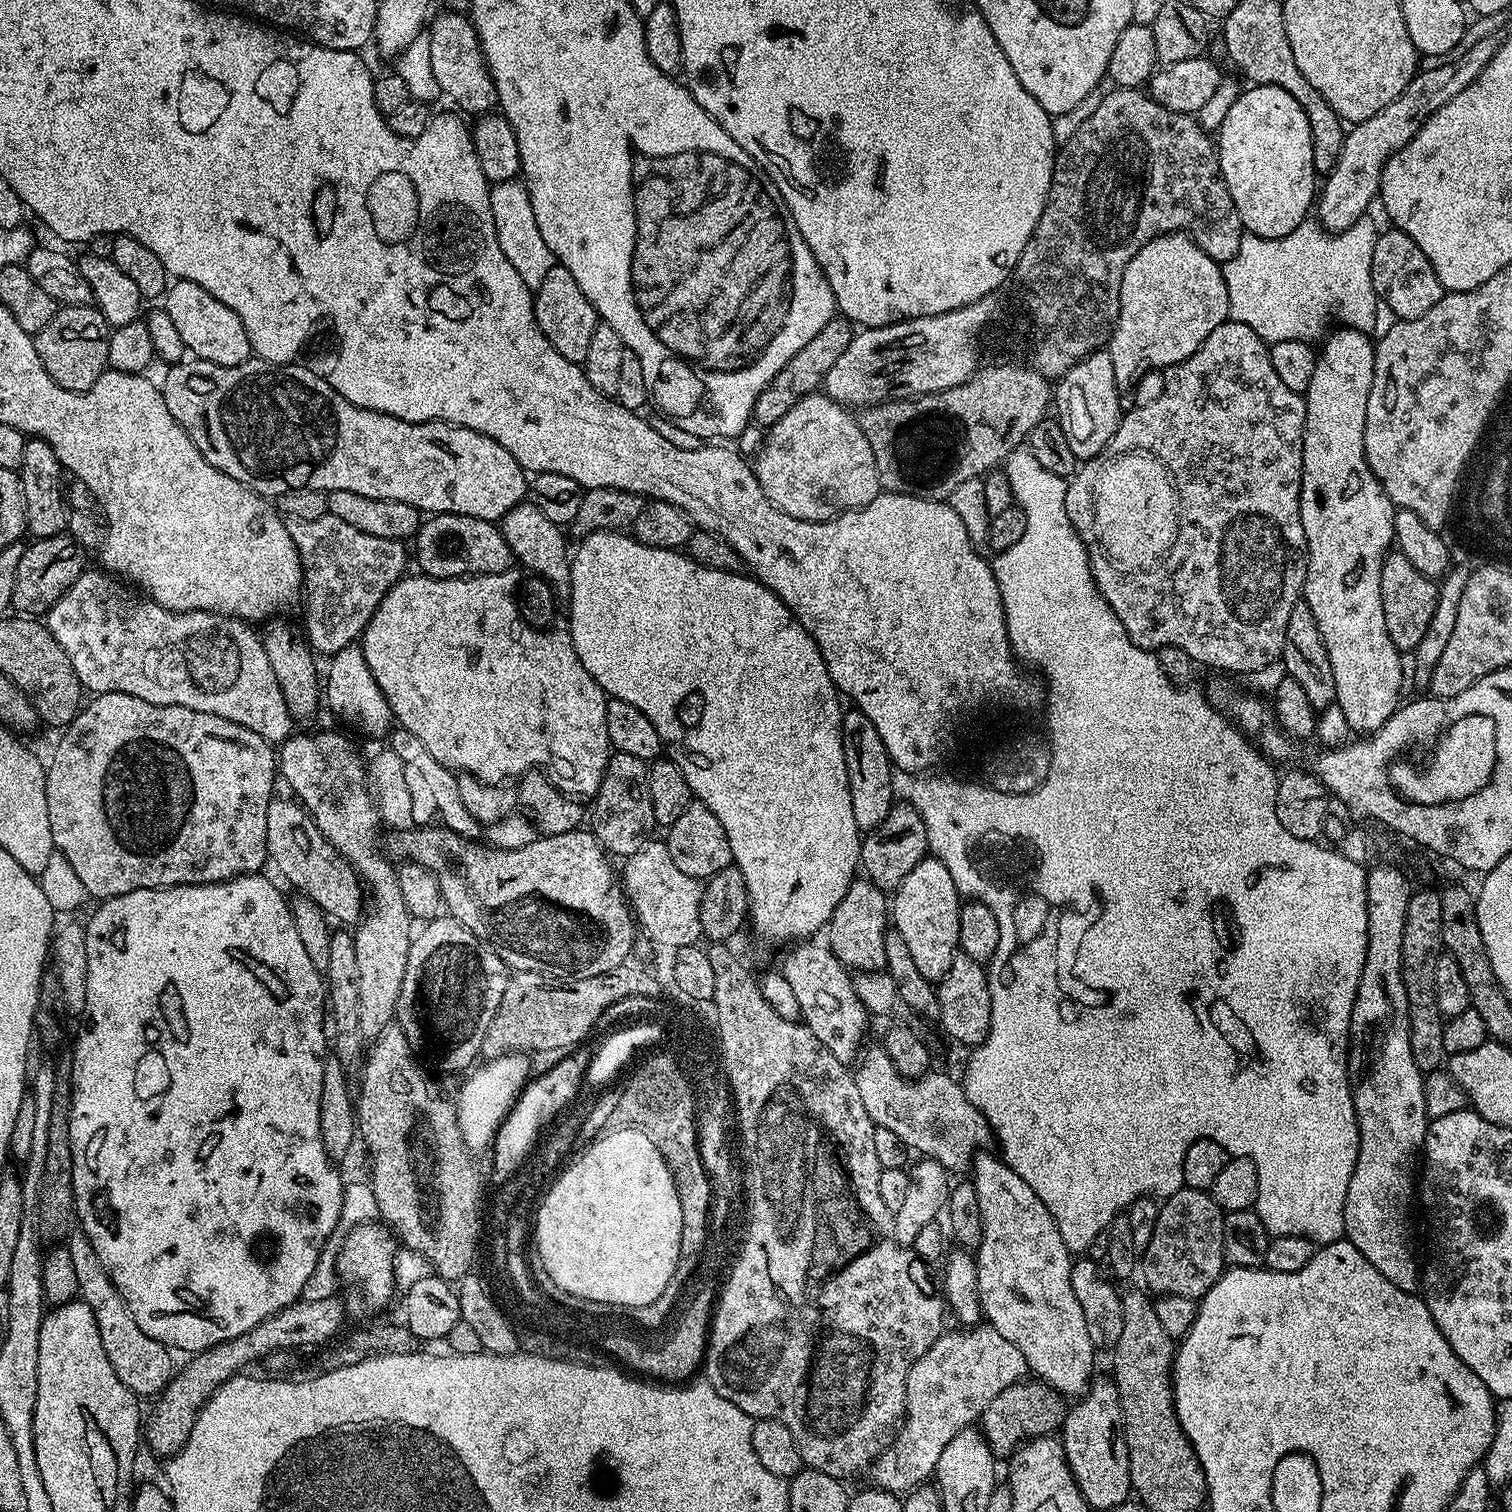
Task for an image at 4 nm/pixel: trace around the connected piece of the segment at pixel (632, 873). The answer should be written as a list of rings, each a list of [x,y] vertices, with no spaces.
[[[648,839],[623,861],[622,887],[633,913],[638,917],[639,927],[641,924],[648,931],[648,936],[654,943],[675,950],[696,944],[701,939],[702,884],[690,874],[682,874],[682,870],[674,866],[674,858],[670,858],[667,843],[663,839],[656,839]]]

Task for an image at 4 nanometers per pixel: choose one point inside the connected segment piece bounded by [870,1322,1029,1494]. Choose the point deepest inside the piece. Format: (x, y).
(948, 1389)

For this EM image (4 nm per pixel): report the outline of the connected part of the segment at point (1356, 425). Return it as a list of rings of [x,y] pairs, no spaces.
[[[1343,326],[1337,329],[1332,337],[1329,335],[1323,341],[1324,352],[1322,348],[1316,357],[1314,378],[1310,378],[1304,401],[1306,422],[1300,517],[1304,536],[1308,539],[1308,573],[1304,576],[1302,600],[1310,606],[1314,622],[1318,622],[1318,634],[1322,634],[1326,654],[1330,654],[1336,687],[1335,703],[1345,714],[1353,733],[1371,734],[1396,713],[1402,700],[1400,687],[1404,680],[1406,684],[1406,668],[1400,665],[1402,654],[1394,642],[1390,642],[1386,614],[1382,614],[1382,562],[1396,538],[1394,518],[1397,509],[1378,478],[1374,478],[1364,449],[1366,398],[1374,382],[1374,344],[1363,332]]]

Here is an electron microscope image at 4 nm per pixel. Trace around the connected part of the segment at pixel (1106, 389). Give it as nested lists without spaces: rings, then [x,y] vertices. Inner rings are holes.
[[[1108,350],[1091,352],[1071,368],[1054,388],[1054,412],[1074,450],[1077,461],[1087,462],[1094,459],[1110,442],[1118,430],[1122,407],[1120,408],[1120,388],[1116,385],[1118,373],[1114,370],[1112,353]]]

